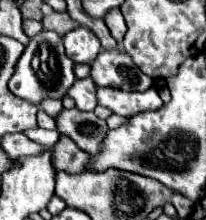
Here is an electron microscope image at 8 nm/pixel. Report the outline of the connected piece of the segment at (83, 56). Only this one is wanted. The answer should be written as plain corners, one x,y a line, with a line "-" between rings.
74,28
64,36
64,46
66,46
66,56
72,62
86,62
90,64
100,52
102,52
102,44
96,38
96,34
88,28

